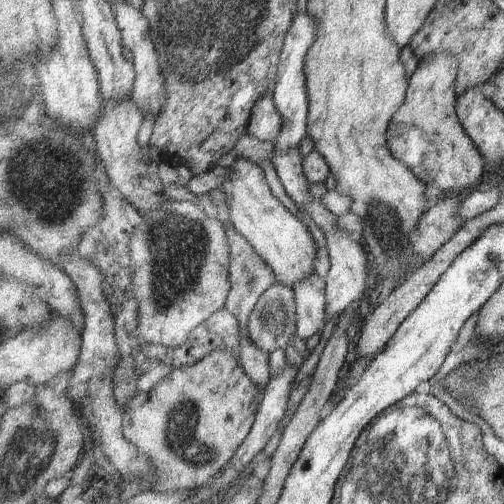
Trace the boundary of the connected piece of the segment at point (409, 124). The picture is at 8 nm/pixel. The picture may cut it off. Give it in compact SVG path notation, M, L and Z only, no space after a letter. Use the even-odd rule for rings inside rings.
M447 52L434 54L425 62L418 64L411 77L411 86L407 90L407 102L403 110L395 114L391 120L387 140L393 152L403 152L403 162L411 166L413 174L441 188L445 196L461 195L478 188L483 188L483 168L485 160L481 151L465 134L457 108L458 94L456 83L459 75L459 60ZM413 126L429 126L429 136L423 136L421 128ZM417 158L417 168L415 168Z

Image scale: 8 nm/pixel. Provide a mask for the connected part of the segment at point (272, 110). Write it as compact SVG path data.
M267 94L255 104L248 125L248 134L261 141L275 140L281 136L283 118L277 111L274 96Z

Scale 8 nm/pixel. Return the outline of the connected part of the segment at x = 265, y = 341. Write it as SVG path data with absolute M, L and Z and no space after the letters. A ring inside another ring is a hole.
M285 284L271 286L249 318L251 340L267 354L287 348L298 333L298 313L293 289Z

